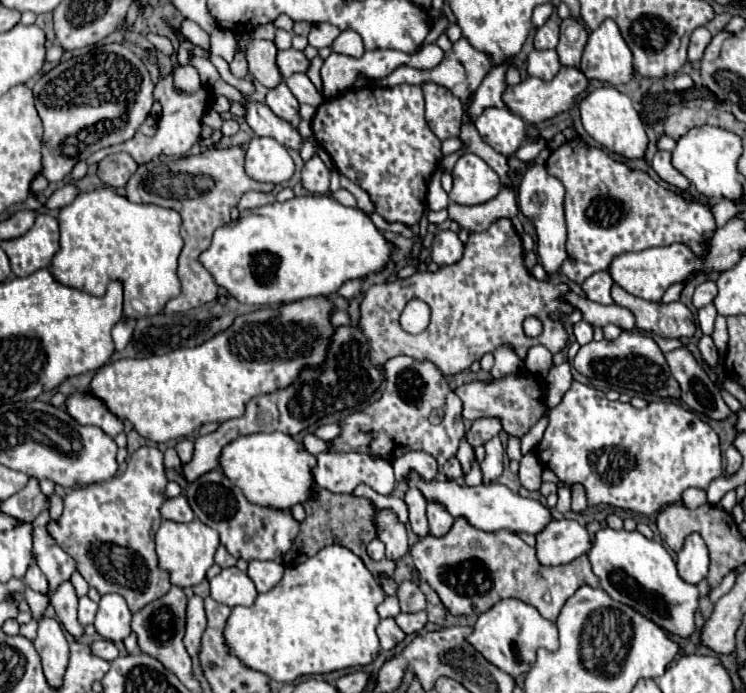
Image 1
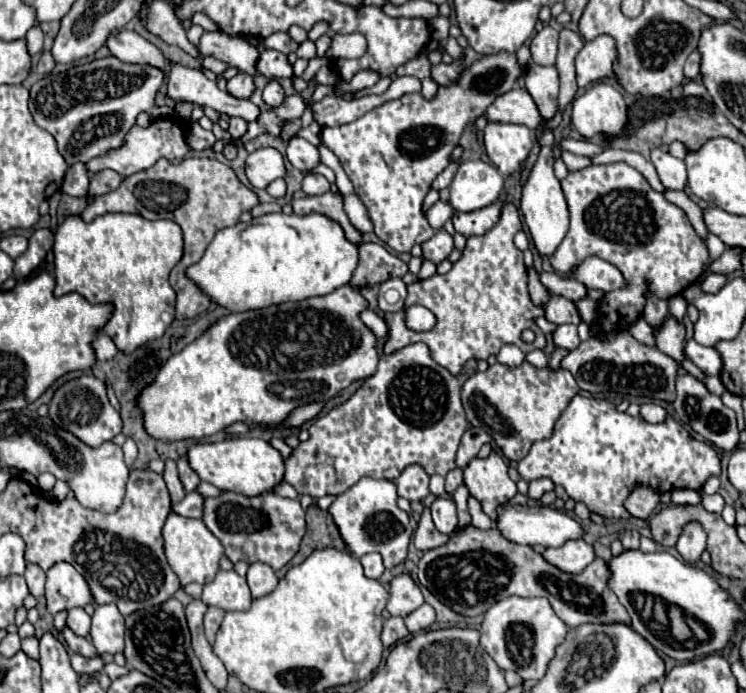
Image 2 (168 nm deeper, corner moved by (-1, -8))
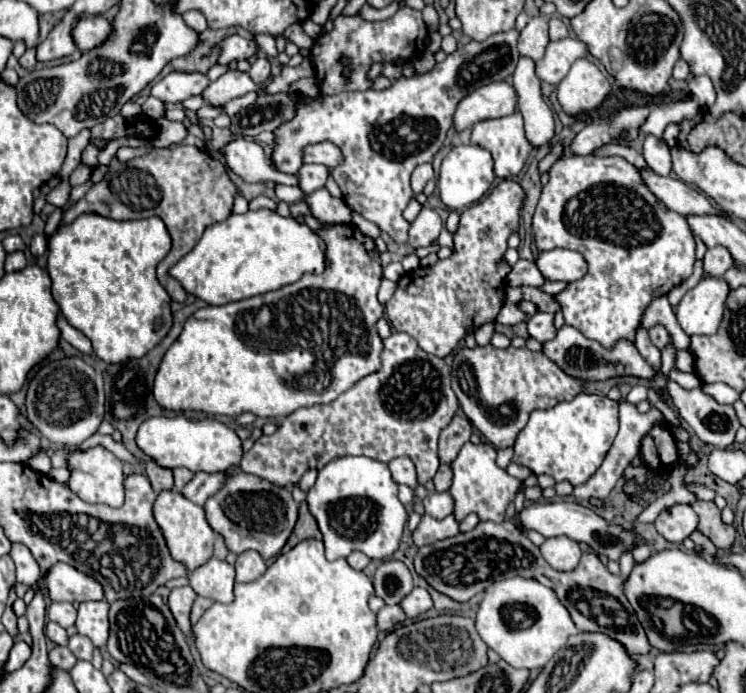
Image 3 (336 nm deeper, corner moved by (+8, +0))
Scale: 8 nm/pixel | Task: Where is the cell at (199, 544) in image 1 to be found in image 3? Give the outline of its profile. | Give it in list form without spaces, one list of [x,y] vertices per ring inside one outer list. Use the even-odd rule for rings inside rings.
[[[168,489],[168,491],[158,493],[158,499],[154,503],[154,519],[156,519],[156,523],[160,525],[160,529],[166,537],[166,543],[168,543],[168,549],[170,549],[172,557],[176,561],[184,563],[188,567],[188,571],[194,571],[196,567],[204,565],[212,557],[216,533],[208,525],[204,509],[200,505],[188,501],[180,491]]]

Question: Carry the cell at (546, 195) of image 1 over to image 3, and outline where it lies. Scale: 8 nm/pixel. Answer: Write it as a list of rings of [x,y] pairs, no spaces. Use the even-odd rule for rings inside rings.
[[[520,57],[514,71],[514,89],[518,95],[518,111],[524,117],[528,141],[538,149],[554,137],[554,117],[542,99],[540,79],[534,73],[534,61]]]

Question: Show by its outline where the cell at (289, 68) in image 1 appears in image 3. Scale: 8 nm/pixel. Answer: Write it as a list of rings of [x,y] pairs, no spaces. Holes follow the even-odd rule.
[[[236,33],[230,37],[224,37],[218,43],[218,47],[220,47],[220,59],[218,59],[220,65],[228,65],[238,59],[250,59],[256,53],[256,43],[250,39],[244,39]]]

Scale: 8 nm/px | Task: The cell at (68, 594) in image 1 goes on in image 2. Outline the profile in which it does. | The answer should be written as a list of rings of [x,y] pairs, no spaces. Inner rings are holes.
[[[65,625],[65,629],[61,631],[61,635],[63,635],[63,639],[65,639],[65,643],[67,643],[67,647],[69,647],[71,651],[81,653],[81,655],[85,655],[85,657],[93,657],[93,655],[97,655],[95,647],[93,647],[85,637],[75,635],[67,625]]]

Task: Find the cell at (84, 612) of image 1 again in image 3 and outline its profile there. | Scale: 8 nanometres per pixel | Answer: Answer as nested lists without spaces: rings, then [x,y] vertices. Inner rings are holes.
[[[54,601],[48,607],[48,617],[50,617],[50,621],[54,621],[54,623],[62,625],[64,629],[68,629],[76,621],[76,607],[72,603],[66,603],[66,601]]]

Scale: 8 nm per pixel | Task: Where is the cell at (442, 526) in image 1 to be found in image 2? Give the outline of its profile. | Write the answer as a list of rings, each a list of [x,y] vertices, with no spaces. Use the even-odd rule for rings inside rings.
[[[437,497],[431,505],[431,515],[433,515],[435,527],[443,535],[449,535],[449,533],[455,531],[455,527],[457,527],[457,509],[455,509],[455,503],[451,499]]]

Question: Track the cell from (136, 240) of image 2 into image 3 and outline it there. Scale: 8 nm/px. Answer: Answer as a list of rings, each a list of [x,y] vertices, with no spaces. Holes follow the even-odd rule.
[[[86,213],[74,223],[58,227],[48,241],[48,249],[48,273],[52,279],[54,301],[66,321],[92,341],[98,359],[106,363],[140,359],[168,335],[172,327],[172,299],[156,279],[156,265],[170,251],[170,235],[162,219],[150,217],[140,221],[114,221],[102,215]]]

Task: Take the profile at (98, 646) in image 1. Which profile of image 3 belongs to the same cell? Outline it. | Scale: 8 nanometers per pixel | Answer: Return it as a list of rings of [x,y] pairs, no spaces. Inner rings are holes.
[[[54,647],[48,653],[48,659],[50,659],[52,667],[64,669],[64,671],[70,671],[70,667],[74,667],[74,663],[76,663],[76,657],[72,655],[72,651],[68,647]]]

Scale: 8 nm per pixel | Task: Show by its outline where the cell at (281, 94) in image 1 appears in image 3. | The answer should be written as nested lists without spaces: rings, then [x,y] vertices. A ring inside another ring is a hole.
[[[266,57],[254,59],[248,75],[250,75],[256,83],[264,83],[266,79],[270,79],[270,61],[268,61]]]

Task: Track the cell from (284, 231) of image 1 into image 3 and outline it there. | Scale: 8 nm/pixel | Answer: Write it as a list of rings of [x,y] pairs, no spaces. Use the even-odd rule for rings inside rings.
[[[258,209],[244,215],[230,215],[228,219],[206,227],[200,241],[170,269],[170,275],[180,281],[186,293],[206,301],[208,305],[226,305],[290,285],[298,281],[304,273],[322,273],[326,267],[324,257],[326,245],[308,225],[300,225],[296,219],[280,217],[278,213],[268,209]]]

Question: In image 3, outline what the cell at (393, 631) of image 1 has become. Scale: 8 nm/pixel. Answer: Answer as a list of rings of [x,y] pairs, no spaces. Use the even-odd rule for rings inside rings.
[[[386,605],[386,607],[380,609],[380,613],[378,613],[378,629],[390,633],[390,631],[394,631],[404,619],[406,619],[406,615],[404,615],[404,611],[402,611],[400,605],[392,605],[392,607]]]

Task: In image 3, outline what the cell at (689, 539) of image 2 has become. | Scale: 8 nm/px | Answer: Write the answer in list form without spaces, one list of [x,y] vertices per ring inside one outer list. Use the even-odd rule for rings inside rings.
[[[672,505],[660,511],[654,525],[668,541],[682,543],[698,527],[698,515],[690,505]]]

